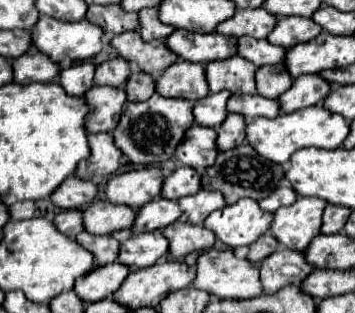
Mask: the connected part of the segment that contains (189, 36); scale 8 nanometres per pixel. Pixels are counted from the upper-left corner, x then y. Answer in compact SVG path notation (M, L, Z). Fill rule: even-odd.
M176 29L164 41L170 51L174 51L184 61L196 59L198 63L228 59L236 55L236 39L220 33L188 33L186 29Z

